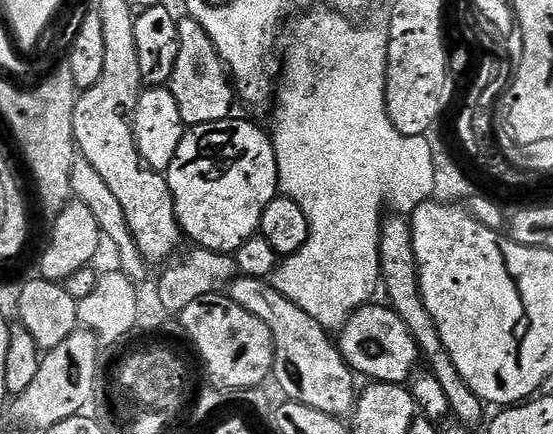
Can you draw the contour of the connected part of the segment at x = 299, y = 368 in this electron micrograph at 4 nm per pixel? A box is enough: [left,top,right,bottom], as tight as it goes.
[228,275,356,416]

